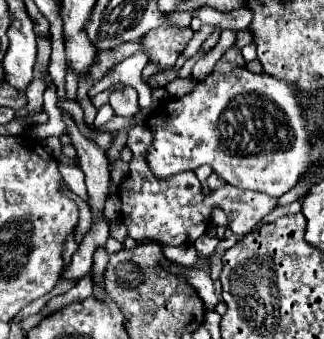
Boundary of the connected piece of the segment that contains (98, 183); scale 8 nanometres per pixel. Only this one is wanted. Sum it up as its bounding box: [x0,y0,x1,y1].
[62,114,110,224]

